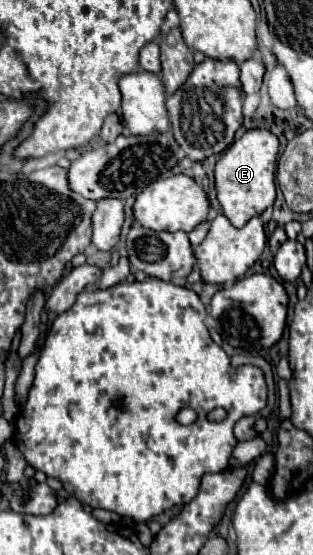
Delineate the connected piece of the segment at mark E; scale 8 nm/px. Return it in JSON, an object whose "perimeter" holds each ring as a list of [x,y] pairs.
{"perimeter":[[[249,130],[235,140],[215,164],[215,190],[223,214],[235,228],[241,228],[249,218],[273,206],[275,200],[275,168],[279,140],[269,130]]]}

